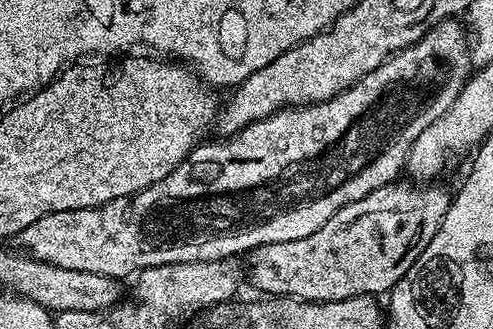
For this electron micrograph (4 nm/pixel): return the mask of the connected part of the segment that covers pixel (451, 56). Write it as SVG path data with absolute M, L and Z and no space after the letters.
M458 19L441 21L436 27L432 27L420 38L415 45L409 45L394 53L376 71L368 71L368 75L356 82L352 87L348 87L340 95L336 95L327 101L321 101L315 105L299 105L288 109L281 109L278 113L268 115L259 121L253 121L248 127L241 129L239 133L227 136L222 141L214 141L211 145L199 143L194 150L186 156L185 161L181 161L173 171L160 183L148 187L144 191L135 193L132 197L121 197L112 199L103 205L97 205L91 209L73 209L72 211L52 211L48 215L40 215L36 223L28 223L24 231L16 235L17 248L28 257L34 257L37 261L47 261L50 265L64 267L68 271L88 271L98 273L102 277L117 277L126 279L126 276L137 275L142 269L160 267L162 264L184 264L189 261L224 261L234 259L237 253L242 255L249 254L251 249L267 245L268 243L288 243L292 239L304 239L312 235L312 231L320 231L332 215L340 207L352 203L356 199L364 199L372 191L380 187L397 182L398 172L401 174L406 167L406 156L410 154L412 143L416 143L416 135L424 131L424 127L436 123L452 103L460 95L460 91L472 76L472 62L470 60L470 43L467 30L463 22Z

